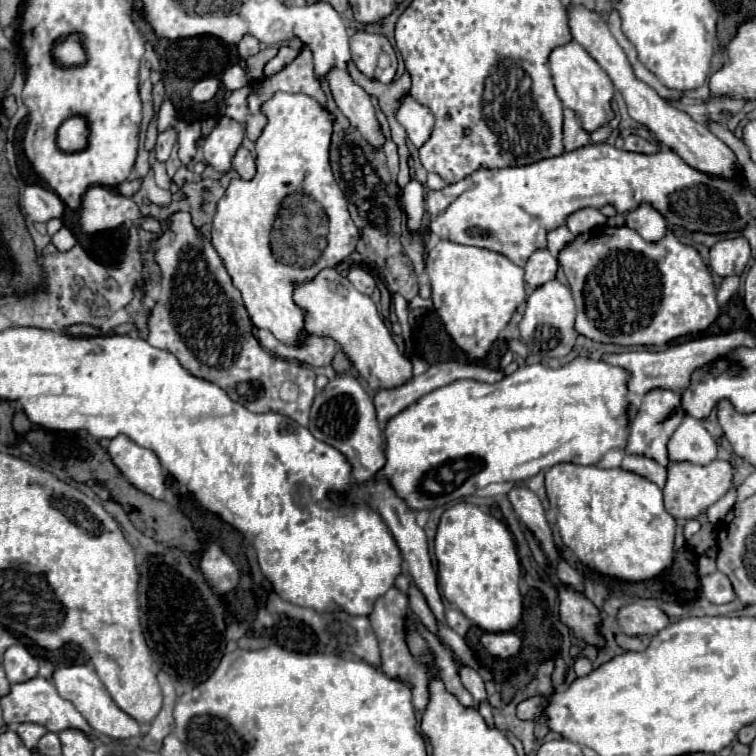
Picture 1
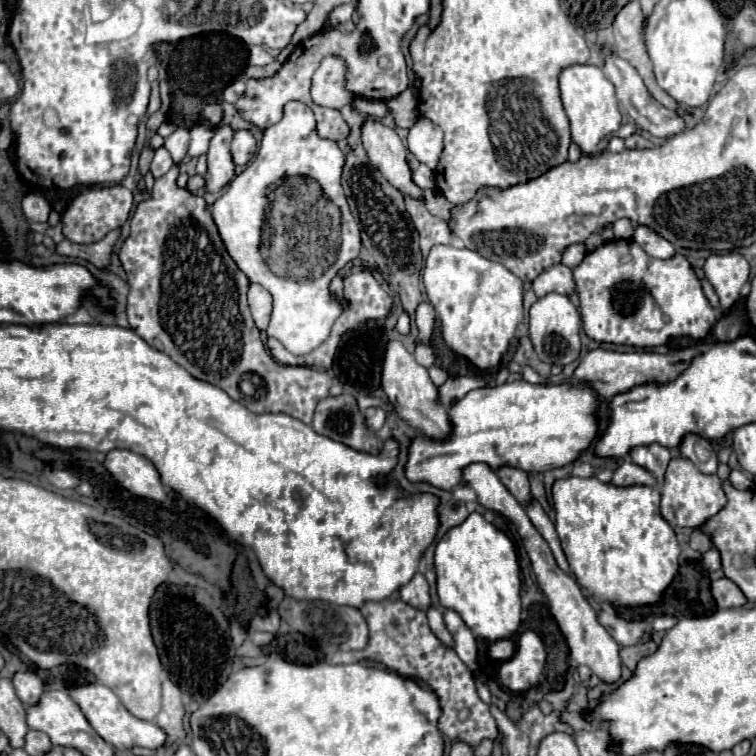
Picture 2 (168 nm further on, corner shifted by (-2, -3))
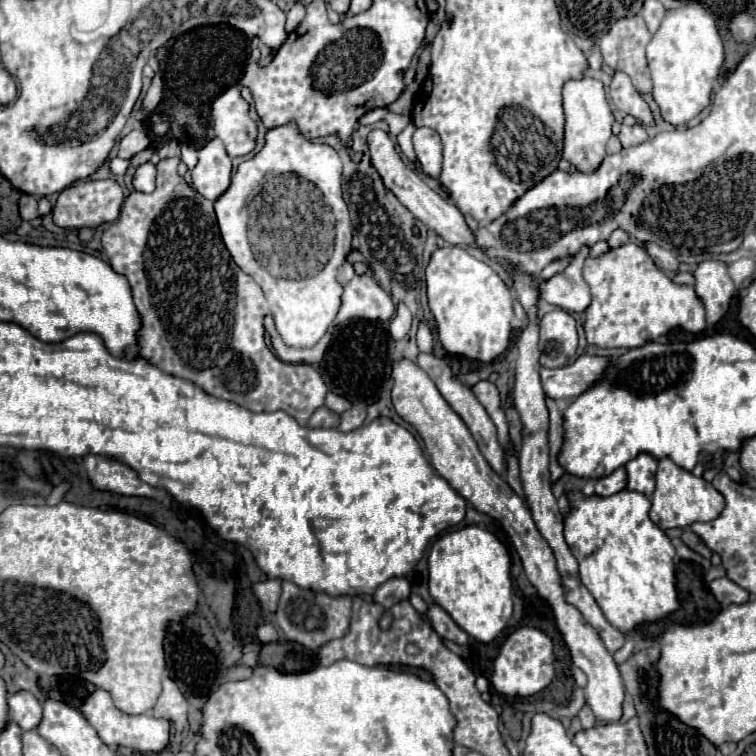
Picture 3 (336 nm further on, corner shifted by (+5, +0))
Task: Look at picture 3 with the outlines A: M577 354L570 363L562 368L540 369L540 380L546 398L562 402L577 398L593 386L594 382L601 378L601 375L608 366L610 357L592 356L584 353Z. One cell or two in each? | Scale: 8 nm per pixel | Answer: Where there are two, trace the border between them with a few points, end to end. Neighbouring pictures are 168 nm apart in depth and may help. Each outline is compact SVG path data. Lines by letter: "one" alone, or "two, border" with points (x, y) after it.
A: one

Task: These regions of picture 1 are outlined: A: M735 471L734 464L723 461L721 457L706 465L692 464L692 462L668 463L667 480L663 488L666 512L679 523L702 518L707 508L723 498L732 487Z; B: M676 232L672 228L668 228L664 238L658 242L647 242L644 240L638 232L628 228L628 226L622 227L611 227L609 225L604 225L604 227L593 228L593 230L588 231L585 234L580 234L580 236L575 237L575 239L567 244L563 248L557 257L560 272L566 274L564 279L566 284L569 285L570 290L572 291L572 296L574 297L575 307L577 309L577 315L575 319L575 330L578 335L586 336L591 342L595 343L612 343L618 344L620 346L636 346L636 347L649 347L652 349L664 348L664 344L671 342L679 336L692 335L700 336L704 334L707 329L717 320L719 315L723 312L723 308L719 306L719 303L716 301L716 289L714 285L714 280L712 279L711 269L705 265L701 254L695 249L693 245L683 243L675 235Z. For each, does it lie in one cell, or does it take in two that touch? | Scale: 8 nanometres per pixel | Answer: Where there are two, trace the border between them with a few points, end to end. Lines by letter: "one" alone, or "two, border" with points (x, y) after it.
A: one
B: one

